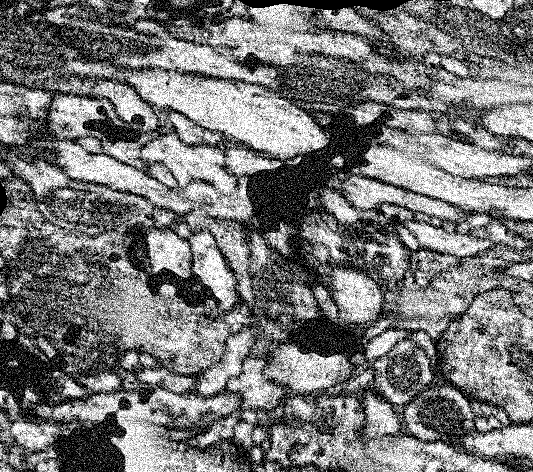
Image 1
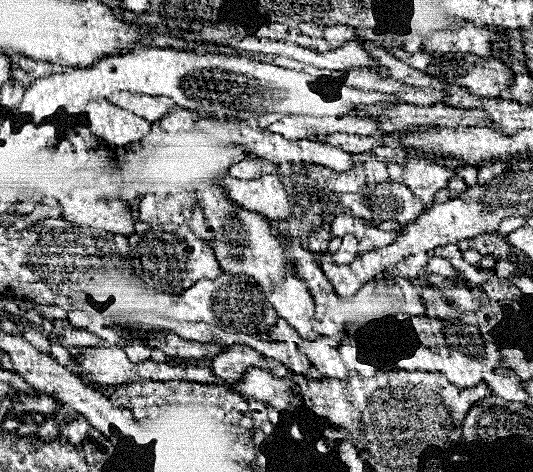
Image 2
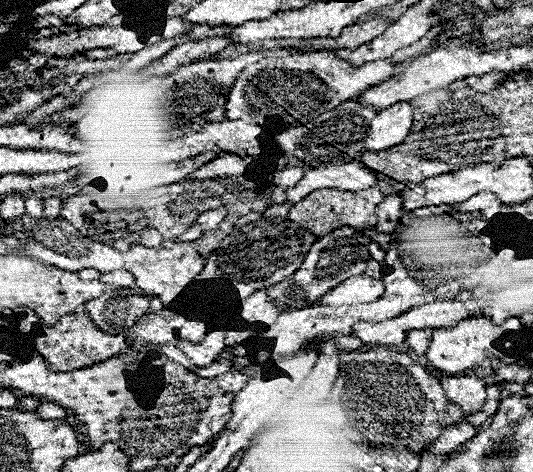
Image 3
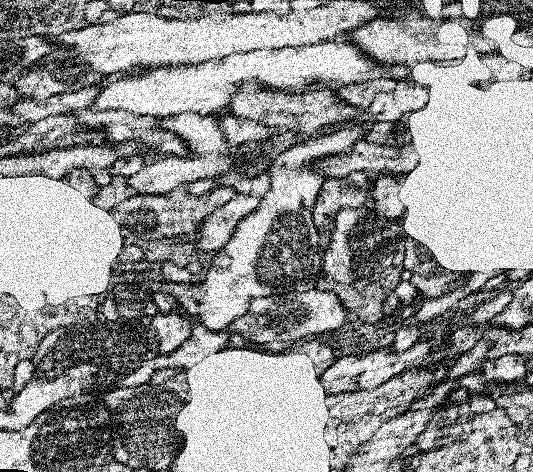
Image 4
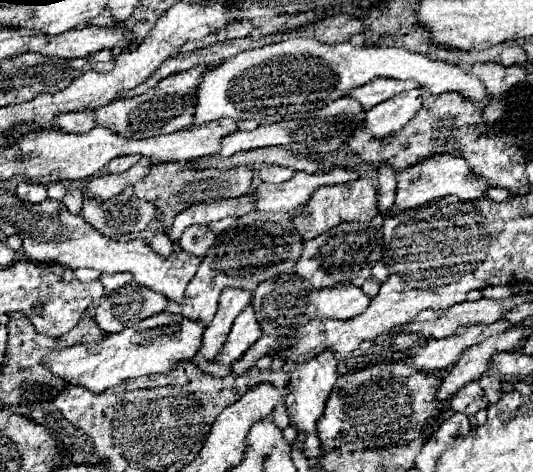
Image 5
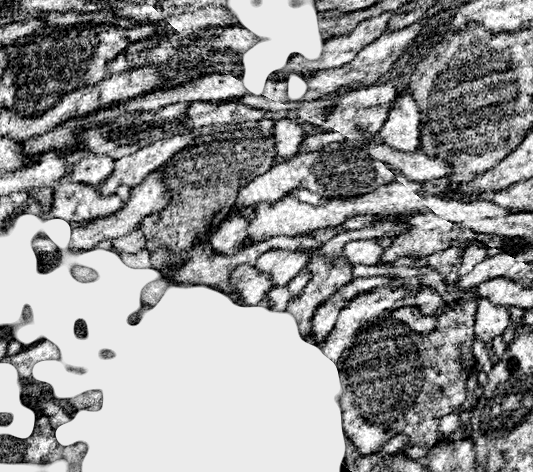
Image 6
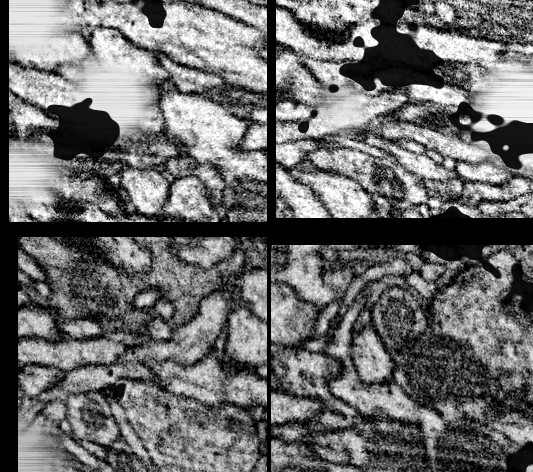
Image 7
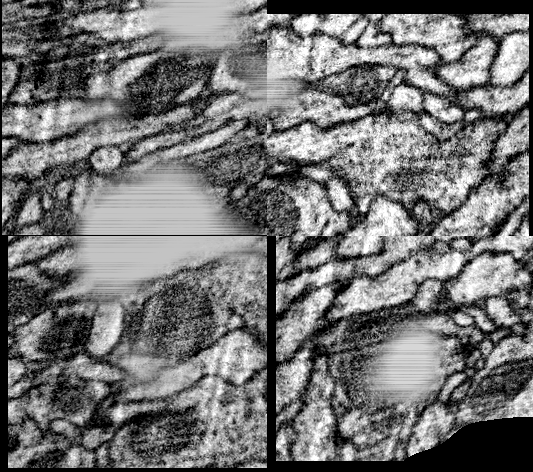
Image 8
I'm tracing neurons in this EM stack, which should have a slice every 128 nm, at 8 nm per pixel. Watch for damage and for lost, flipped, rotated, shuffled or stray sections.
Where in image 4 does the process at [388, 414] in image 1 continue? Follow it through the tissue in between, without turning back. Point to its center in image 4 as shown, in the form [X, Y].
[174, 328]

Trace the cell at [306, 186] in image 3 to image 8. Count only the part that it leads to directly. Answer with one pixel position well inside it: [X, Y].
[80, 365]

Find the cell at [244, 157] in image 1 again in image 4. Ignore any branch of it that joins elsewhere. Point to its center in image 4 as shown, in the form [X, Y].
[239, 131]

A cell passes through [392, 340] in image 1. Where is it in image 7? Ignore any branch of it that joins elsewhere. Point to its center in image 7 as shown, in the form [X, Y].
[474, 466]

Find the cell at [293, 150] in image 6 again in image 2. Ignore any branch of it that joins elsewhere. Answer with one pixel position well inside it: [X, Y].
[250, 169]

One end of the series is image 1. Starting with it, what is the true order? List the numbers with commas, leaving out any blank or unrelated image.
1, 7, 4, 2, 5, 3, 8, 6

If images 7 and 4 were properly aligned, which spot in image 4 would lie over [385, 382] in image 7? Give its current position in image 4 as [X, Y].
[148, 364]

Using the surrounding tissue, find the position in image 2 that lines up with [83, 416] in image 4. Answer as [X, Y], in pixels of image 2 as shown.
[482, 411]

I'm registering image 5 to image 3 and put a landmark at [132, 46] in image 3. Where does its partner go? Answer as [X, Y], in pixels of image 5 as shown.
[126, 45]

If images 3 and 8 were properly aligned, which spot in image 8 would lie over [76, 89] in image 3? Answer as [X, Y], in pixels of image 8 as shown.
[49, 70]

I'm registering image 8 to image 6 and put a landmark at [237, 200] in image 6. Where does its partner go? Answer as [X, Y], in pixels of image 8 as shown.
[231, 204]

